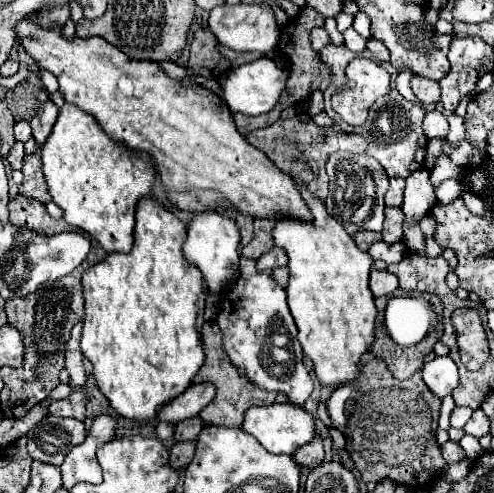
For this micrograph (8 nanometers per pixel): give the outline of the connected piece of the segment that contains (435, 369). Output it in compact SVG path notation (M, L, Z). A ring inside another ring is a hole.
M435 357L433 361L425 363L425 367L421 369L421 375L423 375L425 385L437 397L445 397L445 395L453 393L453 389L459 383L457 365L453 363L451 357Z

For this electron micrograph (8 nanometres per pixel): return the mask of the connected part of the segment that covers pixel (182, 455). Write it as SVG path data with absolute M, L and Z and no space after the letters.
M191 441L191 443L175 443L173 449L171 449L171 457L169 457L171 467L173 469L181 469L181 467L189 465L189 461L193 459L195 447L197 447L195 441Z

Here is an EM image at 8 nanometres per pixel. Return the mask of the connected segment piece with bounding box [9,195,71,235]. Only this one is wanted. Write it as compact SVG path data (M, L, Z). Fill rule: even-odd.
M17 195L9 201L9 221L21 229L33 229L41 235L55 235L71 229L69 223L53 219L41 201L25 195Z

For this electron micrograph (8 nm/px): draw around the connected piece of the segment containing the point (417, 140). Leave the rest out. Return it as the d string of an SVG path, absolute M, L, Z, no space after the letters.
M391 75L391 91L385 97L379 97L369 107L369 117L365 125L357 127L355 131L367 137L369 141L367 153L373 155L383 165L389 177L407 177L409 173L423 167L423 159L427 151L427 139L423 137L423 131L421 131L423 117L425 117L425 109L421 105L415 105L403 99L395 89L395 81Z

